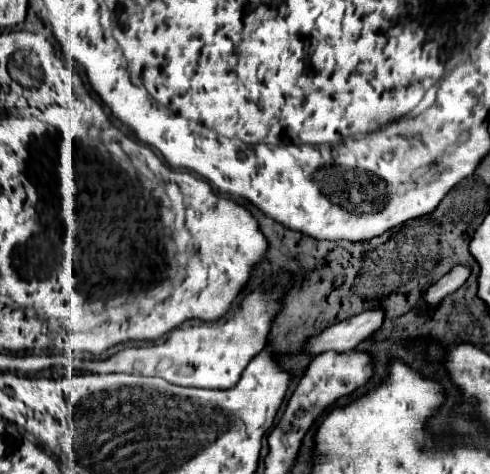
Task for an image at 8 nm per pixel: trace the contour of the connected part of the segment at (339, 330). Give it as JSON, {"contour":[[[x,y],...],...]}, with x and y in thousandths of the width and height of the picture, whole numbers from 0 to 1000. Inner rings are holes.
{"contour":[[[782,652],[741,656],[716,673],[704,673],[663,694],[651,711],[631,719],[627,736],[639,749],[663,745],[663,741],[688,741],[688,745],[716,741],[782,686],[782,669],[786,669]]]}

